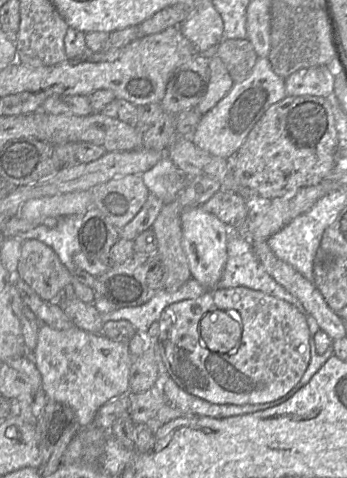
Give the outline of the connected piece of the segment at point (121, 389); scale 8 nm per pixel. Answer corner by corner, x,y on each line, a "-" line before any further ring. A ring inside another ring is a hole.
40,324
32,359
41,374
41,389
47,399
71,407
81,428
92,425
101,406
129,392
130,368
134,361
129,347
102,333
86,332
74,325
67,330
57,330

